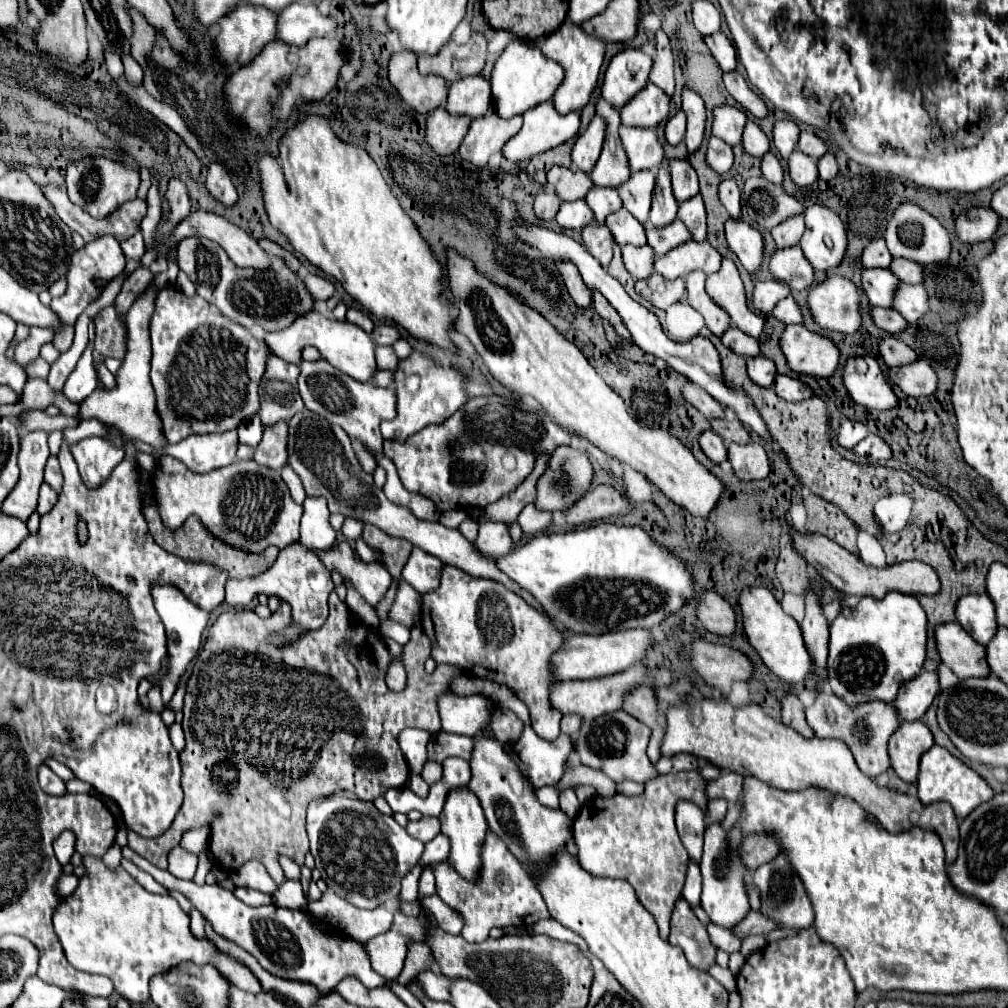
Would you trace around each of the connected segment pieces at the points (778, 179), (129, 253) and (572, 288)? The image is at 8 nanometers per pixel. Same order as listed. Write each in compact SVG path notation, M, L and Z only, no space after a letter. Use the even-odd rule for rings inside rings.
M769 151L769 153L761 159L761 171L763 171L763 177L769 179L771 183L777 183L777 185L783 183L783 165L781 165L781 161L775 157L775 153Z
M141 231L131 235L127 241L121 241L121 249L127 259L133 259L137 265L141 265L141 257L146 252Z
M557 261L557 269L565 281L565 287L569 291L569 295L573 297L573 301L579 307L591 307L591 291L589 287L583 283L579 271L575 269L575 263L571 261Z

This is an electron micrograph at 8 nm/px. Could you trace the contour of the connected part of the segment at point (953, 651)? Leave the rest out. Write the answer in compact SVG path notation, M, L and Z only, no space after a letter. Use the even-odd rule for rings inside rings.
M945 623L935 629L937 649L941 661L959 677L987 677L991 669L987 665L987 647L979 645L967 631L957 623Z

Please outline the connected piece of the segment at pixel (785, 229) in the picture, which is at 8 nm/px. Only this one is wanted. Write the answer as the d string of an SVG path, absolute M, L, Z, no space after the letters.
M795 215L783 223L779 223L777 227L771 229L771 235L777 243L779 249L785 249L785 247L793 247L793 245L799 245L799 239L805 231L805 223L803 223L803 217L801 215Z

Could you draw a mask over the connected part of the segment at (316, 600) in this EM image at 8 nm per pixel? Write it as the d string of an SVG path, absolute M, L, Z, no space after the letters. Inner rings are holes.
M291 543L283 549L279 549L277 559L273 565L269 565L263 573L253 575L253 577L243 577L243 579L229 579L225 585L225 601L229 605L249 605L253 601L255 593L271 593L279 595L293 607L293 625L287 631L281 631L271 637L273 645L281 645L285 641L295 639L299 633L309 631L309 629L319 629L325 619L327 619L327 597L333 591L333 581L331 573L315 559L315 555L307 555L307 547L299 543Z

